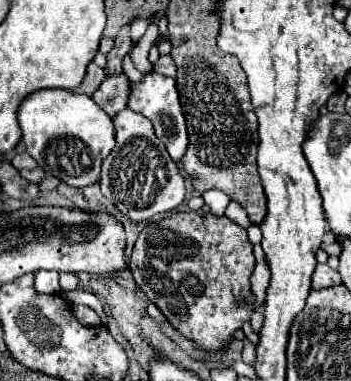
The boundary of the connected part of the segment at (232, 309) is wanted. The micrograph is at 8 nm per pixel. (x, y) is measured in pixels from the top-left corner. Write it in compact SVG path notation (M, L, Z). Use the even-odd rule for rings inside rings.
M177 211L143 227L129 269L137 287L183 337L217 351L231 341L233 331L241 329L243 321L253 313L249 277L255 263L253 243L243 227L227 217L213 217L213 227L209 227L203 213Z

